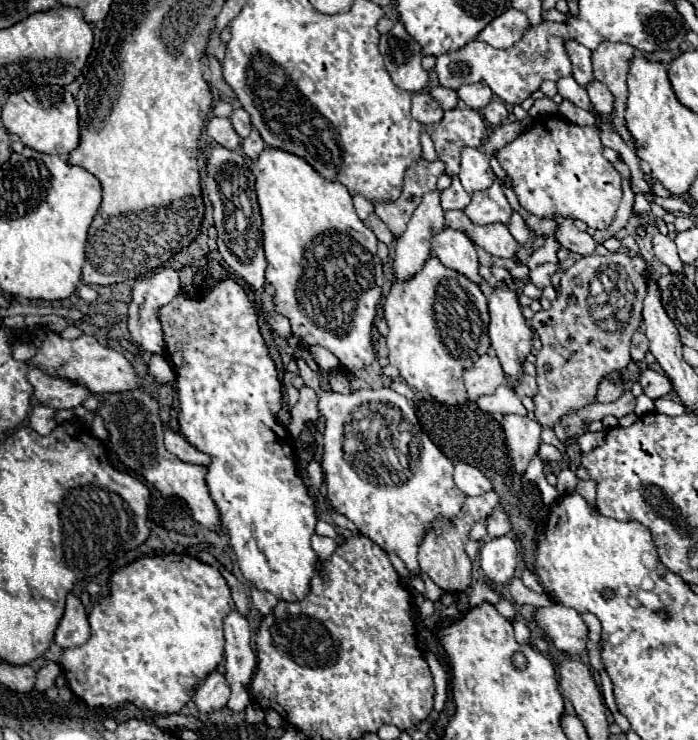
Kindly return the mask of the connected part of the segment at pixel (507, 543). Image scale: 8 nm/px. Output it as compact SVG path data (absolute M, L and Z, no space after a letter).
M510 536L492 538L480 548L480 566L484 576L496 584L506 584L516 570L518 548Z

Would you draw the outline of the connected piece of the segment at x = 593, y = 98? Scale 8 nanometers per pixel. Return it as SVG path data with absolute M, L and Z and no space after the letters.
M592 80L584 86L584 90L588 92L594 114L610 114L612 112L612 108L614 108L612 106L612 94L608 92L608 88L604 84Z

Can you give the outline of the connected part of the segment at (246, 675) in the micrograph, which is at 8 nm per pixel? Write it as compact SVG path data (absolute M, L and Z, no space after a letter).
M232 610L224 618L224 634L224 678L230 688L226 708L242 712L250 704L250 682L256 668L256 656L250 648L248 620L238 610Z

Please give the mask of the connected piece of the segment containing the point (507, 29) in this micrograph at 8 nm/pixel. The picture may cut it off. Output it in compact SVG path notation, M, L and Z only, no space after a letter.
M508 8L478 34L478 40L494 48L512 48L524 36L524 30L528 30L528 26L530 20L524 12Z

